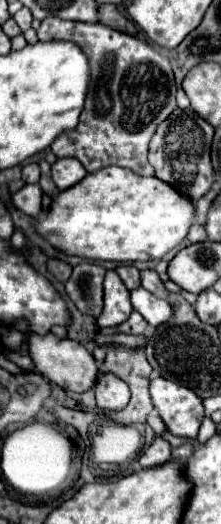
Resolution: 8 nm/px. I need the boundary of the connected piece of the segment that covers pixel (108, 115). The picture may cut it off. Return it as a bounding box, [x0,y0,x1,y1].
[36,18,176,176]

